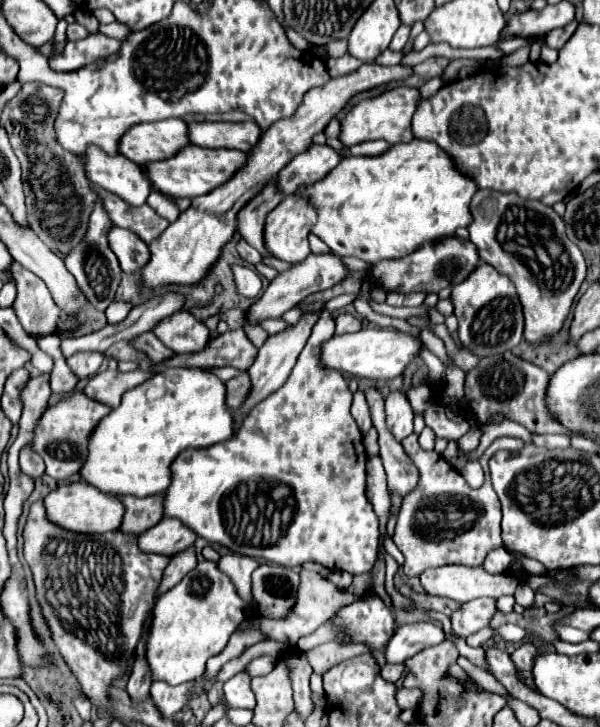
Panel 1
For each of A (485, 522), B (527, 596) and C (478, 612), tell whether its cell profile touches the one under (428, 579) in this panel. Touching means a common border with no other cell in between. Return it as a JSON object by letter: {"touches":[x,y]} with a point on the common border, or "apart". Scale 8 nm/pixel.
{"A":{"touches":[450,564]},"B":{"touches":[516,587]},"C":{"touches":[479,598]}}

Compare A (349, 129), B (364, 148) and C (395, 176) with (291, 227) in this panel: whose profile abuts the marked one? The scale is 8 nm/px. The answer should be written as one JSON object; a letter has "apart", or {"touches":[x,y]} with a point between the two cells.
{"A":"apart","B":"apart","C":{"touches":[313,206]}}

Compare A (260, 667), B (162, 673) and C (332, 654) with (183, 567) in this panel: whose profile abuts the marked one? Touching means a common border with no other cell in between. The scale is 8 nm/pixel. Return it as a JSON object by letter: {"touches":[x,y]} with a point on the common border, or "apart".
{"A":"apart","B":{"touches":[179,581]},"C":"apart"}

